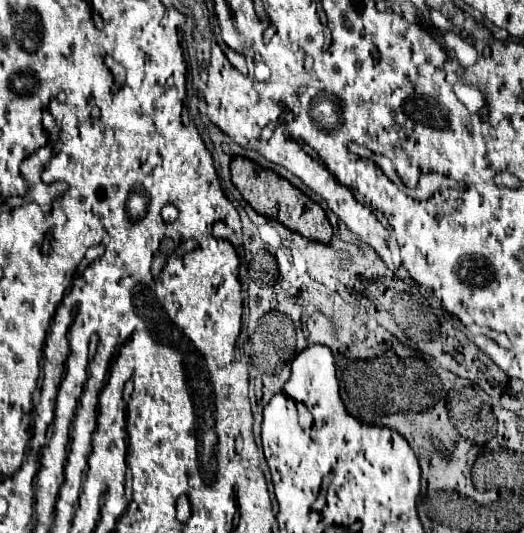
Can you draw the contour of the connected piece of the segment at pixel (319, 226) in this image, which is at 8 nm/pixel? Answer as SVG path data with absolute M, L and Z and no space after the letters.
M235 156L233 162L231 162L231 180L255 212L281 222L289 230L299 232L301 236L305 236L309 240L317 240L317 242L323 242L323 244L331 242L333 226L329 224L325 210L317 202L313 202L309 196L305 196L299 188L295 188L285 178L275 174L273 170L265 170L249 158Z

